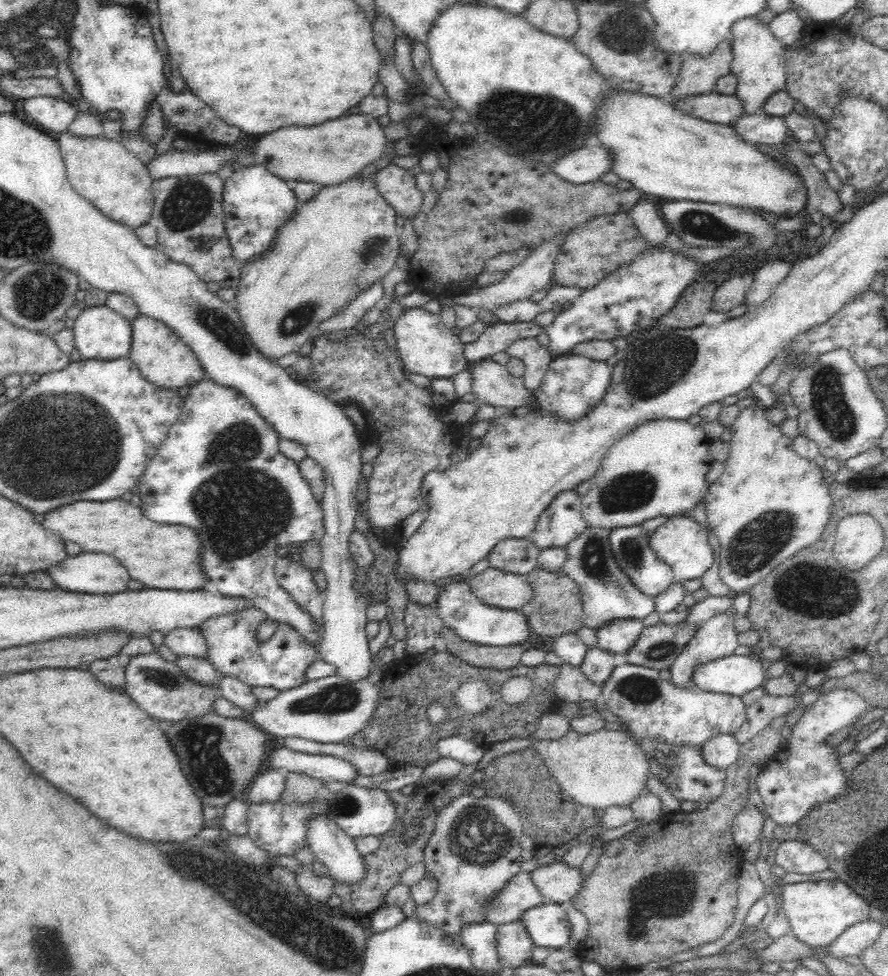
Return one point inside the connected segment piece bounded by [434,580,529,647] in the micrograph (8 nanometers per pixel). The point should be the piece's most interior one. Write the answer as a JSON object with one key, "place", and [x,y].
{"place":[472,620]}

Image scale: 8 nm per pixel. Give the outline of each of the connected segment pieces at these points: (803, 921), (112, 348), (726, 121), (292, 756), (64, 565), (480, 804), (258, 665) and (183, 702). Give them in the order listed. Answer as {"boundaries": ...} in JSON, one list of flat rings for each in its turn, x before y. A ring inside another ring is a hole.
{"boundaries":[[[836,880,806,881,778,885,778,904,788,917,792,935,810,947,824,948,854,924,868,918,870,907,862,896,856,896,844,882]],[[102,306,83,307,80,314,73,320,72,332,75,348,81,359,114,360,127,357,132,343,131,321,117,312]],[[715,90,706,94,687,96,673,105,690,116,723,125,732,126,736,119,746,115,743,100,735,94,720,94]],[[271,748,265,763,266,770,282,770,298,773,299,775,308,775,308,777,320,779,322,784,330,782,348,782,356,778,358,771,354,766,343,760,324,754,306,754,295,752,288,748,275,750]],[[81,551,76,555,67,555,58,564,52,564,44,572,50,576,54,586,78,593,88,594,114,594,128,589,131,579,126,567,113,556,104,553,91,553]],[[468,792,456,795,446,806,440,808,434,820,434,832,423,846,424,868,439,882,435,897,431,903,416,907,413,917,421,922,433,924,446,934,460,937,460,930,466,922,482,922,484,920,484,902,492,894,498,892,512,876,521,871,523,822,519,811,500,797,484,795,477,798]],[[248,607,237,613,230,613,206,620,199,628,208,645,209,661,218,675,236,677,252,688,266,686,284,691,306,682,304,670,317,662,317,649,310,644,295,628,276,621,276,632,269,640,258,643,256,629,264,623,267,614,256,607]],[[158,653,133,656,125,665,126,693,156,721,176,723,187,717,213,713,213,703,220,696,219,687,201,686,184,675,176,662,167,662]]]}

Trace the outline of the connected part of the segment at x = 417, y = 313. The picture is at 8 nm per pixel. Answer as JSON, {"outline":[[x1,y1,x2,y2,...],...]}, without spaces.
{"outline":[[424,306,402,310,392,330,398,357,405,370,410,373,427,376,429,379,451,378,457,372,466,369,470,362,463,354,465,344,462,344,459,336,442,323,439,314,430,313]]}

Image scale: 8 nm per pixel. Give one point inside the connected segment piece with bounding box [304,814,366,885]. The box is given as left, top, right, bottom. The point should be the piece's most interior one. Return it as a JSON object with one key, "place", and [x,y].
{"place":[328,843]}

